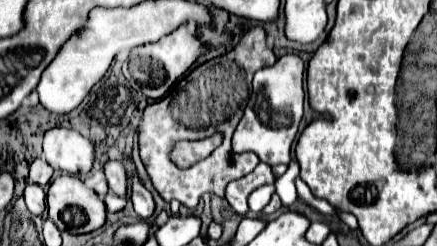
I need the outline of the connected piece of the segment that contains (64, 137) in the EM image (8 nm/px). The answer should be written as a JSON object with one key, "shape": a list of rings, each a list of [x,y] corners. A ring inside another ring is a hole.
{"shape":[[[53,127],[45,133],[43,157],[57,171],[69,175],[83,175],[89,173],[93,167],[95,145],[79,131]]]}

